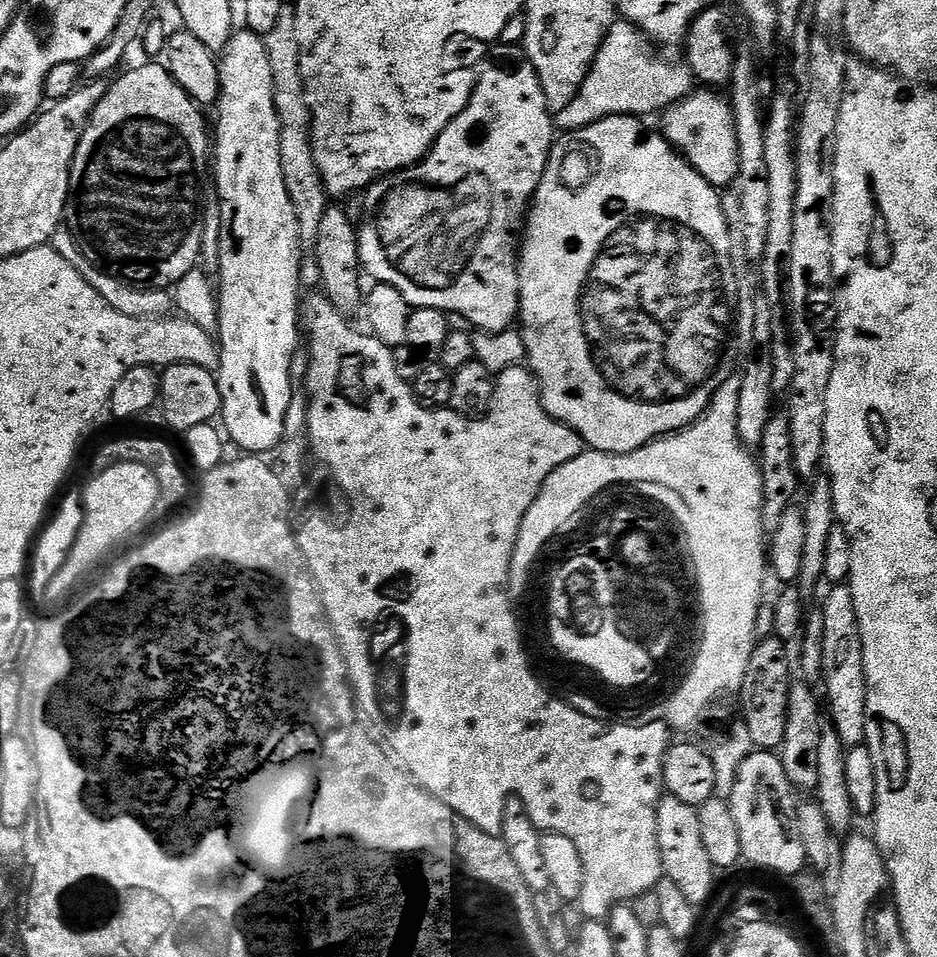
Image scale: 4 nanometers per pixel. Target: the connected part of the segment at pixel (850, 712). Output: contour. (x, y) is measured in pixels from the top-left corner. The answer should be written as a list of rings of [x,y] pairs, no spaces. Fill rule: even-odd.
[[[832,586],[827,590],[829,591],[828,597],[822,601],[824,621],[826,622],[824,678],[822,681],[823,687],[828,687],[826,708],[830,713],[830,723],[838,730],[838,738],[843,744],[860,746],[865,743],[868,683],[864,673],[864,655],[858,630],[858,618],[854,610],[854,598],[851,587],[848,586]]]

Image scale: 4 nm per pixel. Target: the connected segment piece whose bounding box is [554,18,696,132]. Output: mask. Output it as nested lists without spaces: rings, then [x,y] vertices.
[[[618,18],[603,39],[579,94],[566,110],[555,113],[557,129],[565,132],[585,128],[612,116],[646,118],[648,114],[667,111],[670,105],[684,100],[696,86],[693,72],[685,61],[670,62],[657,52],[643,31],[628,20]]]

